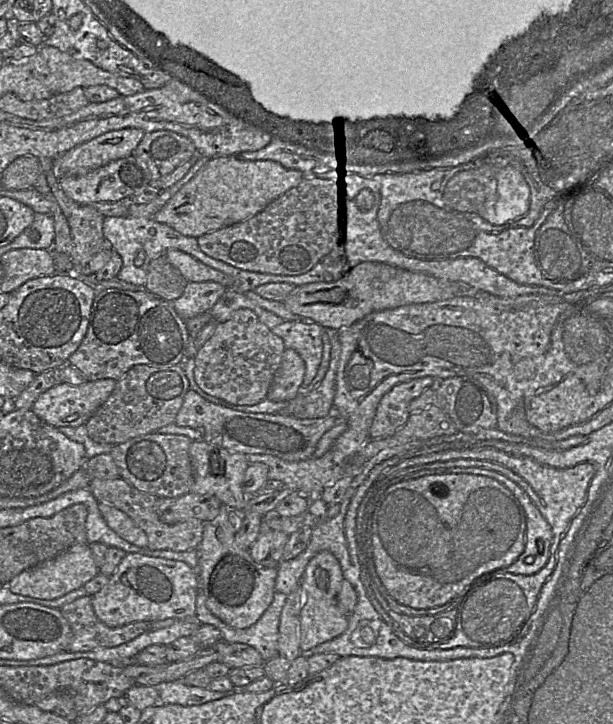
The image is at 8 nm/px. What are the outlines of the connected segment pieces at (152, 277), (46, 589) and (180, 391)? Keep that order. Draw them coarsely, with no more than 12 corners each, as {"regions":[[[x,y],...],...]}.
{"regions":[[[165,255],[150,262],[145,289],[173,302],[188,281]],[[90,544],[22,571],[7,586],[53,600],[99,573]],[[136,365],[87,421],[117,445],[175,423],[179,365]]]}

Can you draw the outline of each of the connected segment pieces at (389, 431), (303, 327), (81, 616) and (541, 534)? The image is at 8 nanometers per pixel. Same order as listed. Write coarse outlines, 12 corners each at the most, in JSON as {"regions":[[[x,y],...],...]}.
{"regions":[[[422,377],[394,386],[380,400],[370,438],[393,435],[410,402],[434,383]],[[284,321],[271,331],[305,362],[299,393],[314,379],[322,358],[324,327]],[[92,597],[60,608],[72,629],[67,652],[129,642],[154,622],[109,627],[95,615]],[[501,477],[524,511],[524,543],[510,566],[532,575],[547,562],[552,531],[517,483]]]}

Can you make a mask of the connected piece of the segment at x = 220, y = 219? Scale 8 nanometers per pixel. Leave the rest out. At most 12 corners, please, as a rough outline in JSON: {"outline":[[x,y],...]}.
{"outline":[[214,157],[154,220],[197,238],[298,185],[271,160]]}

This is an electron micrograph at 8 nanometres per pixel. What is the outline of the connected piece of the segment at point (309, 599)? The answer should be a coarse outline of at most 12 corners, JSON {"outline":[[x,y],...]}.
{"outline":[[327,550],[307,564],[301,652],[338,637],[349,615],[337,605],[343,579]]}

